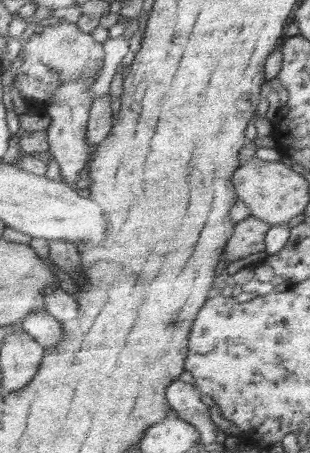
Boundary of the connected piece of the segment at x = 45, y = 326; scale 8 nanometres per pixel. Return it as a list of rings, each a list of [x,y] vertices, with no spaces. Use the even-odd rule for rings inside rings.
[[[46,310],[31,313],[20,324],[26,332],[32,334],[46,348],[58,345],[63,336],[63,325]]]

